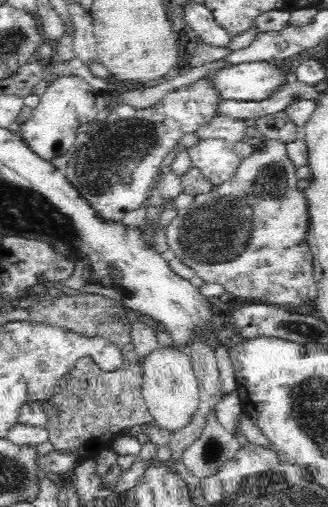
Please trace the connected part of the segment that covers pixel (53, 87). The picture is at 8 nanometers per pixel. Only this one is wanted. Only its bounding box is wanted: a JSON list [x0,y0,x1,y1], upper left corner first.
[20,75,108,161]

